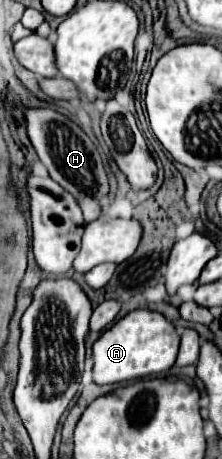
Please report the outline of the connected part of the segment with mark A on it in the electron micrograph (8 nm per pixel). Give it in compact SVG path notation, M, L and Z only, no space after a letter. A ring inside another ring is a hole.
M138 308L120 318L94 342L94 382L116 384L150 374L166 372L174 362L180 346L180 336L160 312Z

